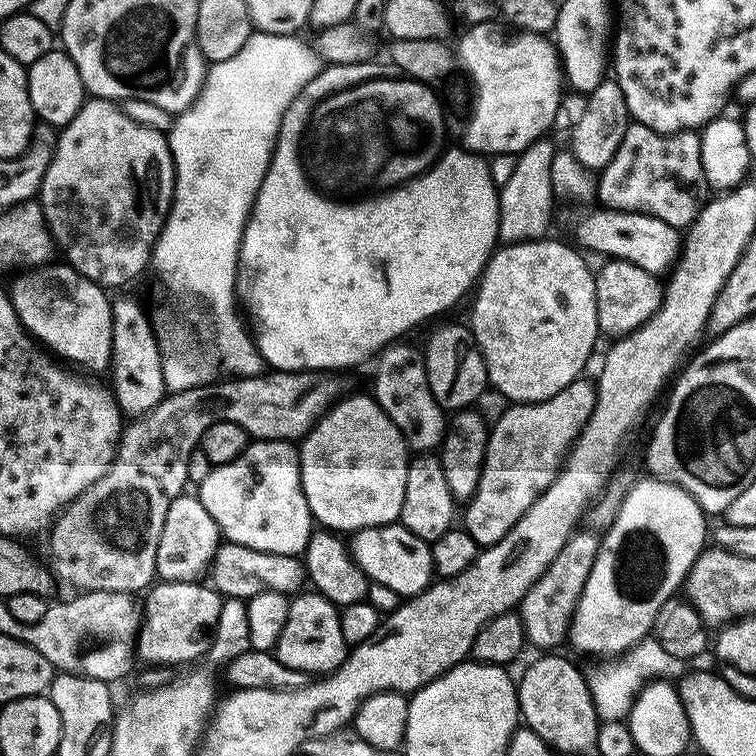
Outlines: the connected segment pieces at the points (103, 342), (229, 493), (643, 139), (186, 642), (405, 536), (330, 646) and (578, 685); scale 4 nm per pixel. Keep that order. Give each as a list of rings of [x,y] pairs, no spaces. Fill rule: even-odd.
[[[49,262],[32,266],[17,275],[20,277],[13,282],[12,288],[10,287],[14,310],[24,326],[25,332],[39,341],[45,349],[55,353],[61,361],[69,360],[72,364],[78,362],[82,367],[89,368],[92,372],[100,372],[105,367],[105,371],[114,360],[112,351],[112,300],[109,293],[94,281],[87,280],[80,272],[74,271],[71,264],[67,262],[56,263]]]
[[[256,440],[234,462],[217,464],[198,486],[202,506],[220,527],[221,537],[229,544],[250,546],[279,556],[299,557],[308,546],[308,539],[314,531],[312,511],[304,497],[300,481],[300,457],[295,443],[286,440]]]
[[[632,122],[622,138],[622,146],[618,146],[612,161],[599,173],[596,196],[603,207],[641,212],[666,222],[671,228],[684,230],[702,207],[696,196],[702,195],[704,188],[700,138],[695,131],[655,132]]]
[[[169,580],[153,583],[144,598],[142,619],[135,638],[137,657],[141,656],[148,664],[184,664],[207,653],[222,603],[222,597],[215,588],[203,588],[200,582]]]
[[[383,524],[377,528],[363,528],[360,532],[353,532],[350,536],[350,551],[356,559],[356,564],[367,574],[369,581],[373,584],[390,586],[394,594],[401,598],[419,596],[421,592],[427,591],[434,580],[434,567],[432,564],[432,550],[429,541],[418,538],[418,534],[410,534],[403,524]]]
[[[304,590],[291,597],[290,614],[286,618],[286,626],[282,626],[282,634],[274,649],[278,662],[284,663],[294,671],[332,674],[344,663],[344,657],[349,651],[350,645],[342,638],[337,605],[315,590]]]
[[[540,654],[518,680],[521,717],[540,735],[549,748],[559,752],[589,752],[596,746],[602,723],[592,701],[589,677],[583,676],[560,654]]]

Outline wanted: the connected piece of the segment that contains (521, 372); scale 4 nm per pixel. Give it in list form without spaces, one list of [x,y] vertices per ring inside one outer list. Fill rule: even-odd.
[[[550,239],[523,240],[497,247],[474,288],[476,301],[472,304],[470,331],[484,355],[489,385],[493,389],[496,387],[508,402],[533,404],[535,400],[558,394],[558,390],[581,379],[583,372],[580,371],[587,366],[600,332],[593,269],[588,269],[587,262],[571,243]]]

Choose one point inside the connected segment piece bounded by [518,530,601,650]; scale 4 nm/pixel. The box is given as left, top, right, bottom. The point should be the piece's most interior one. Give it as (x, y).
(546, 610)

